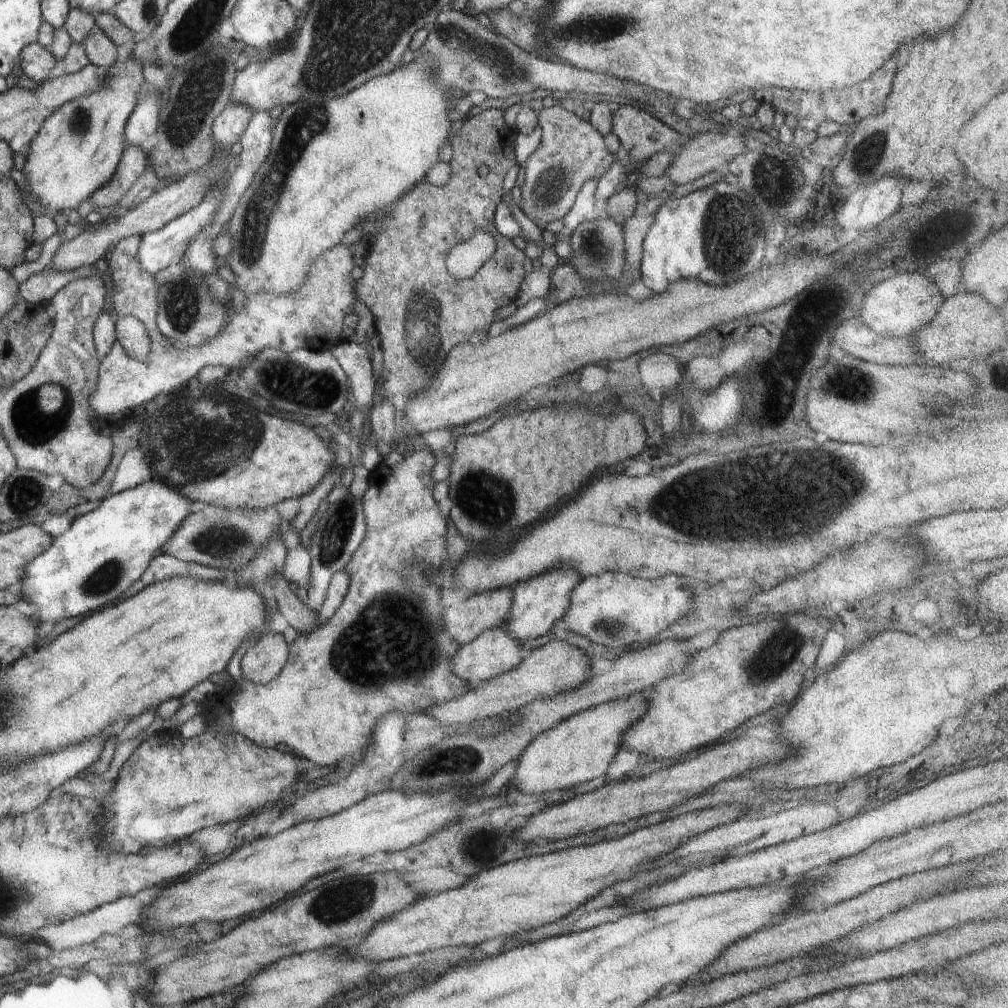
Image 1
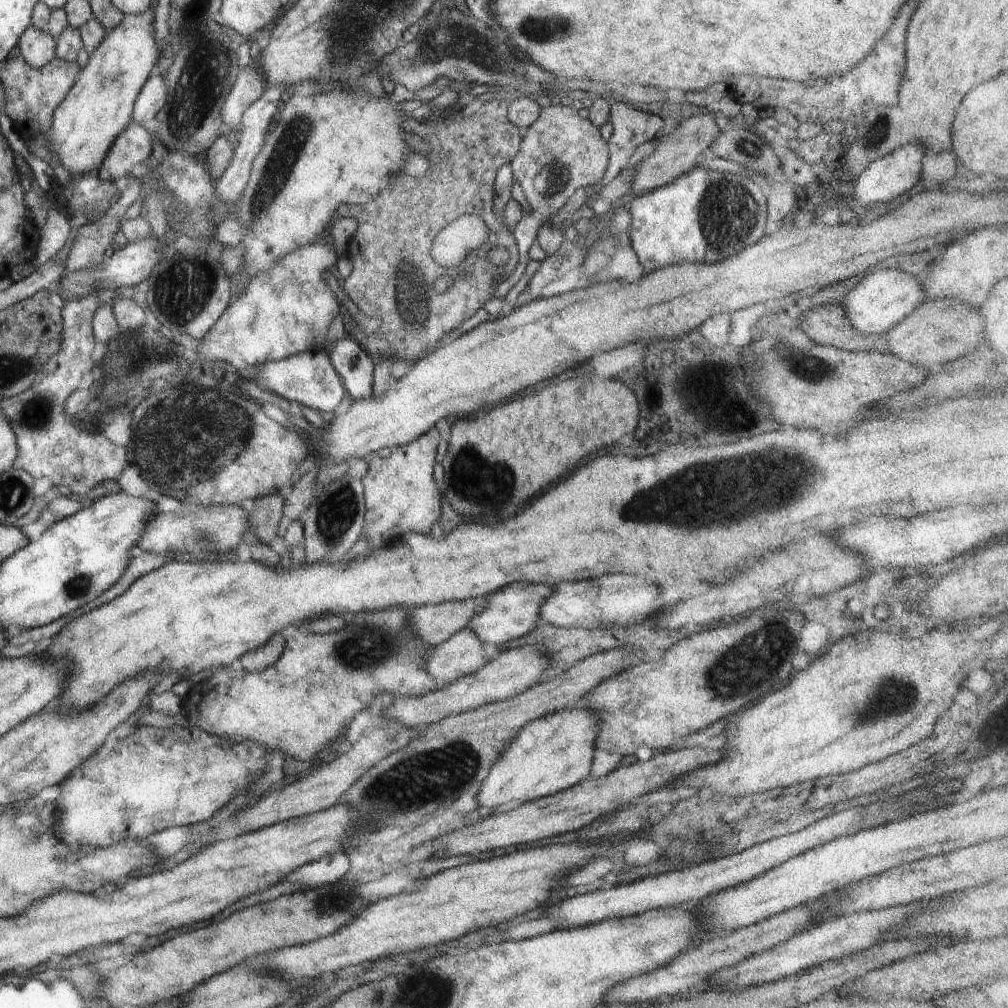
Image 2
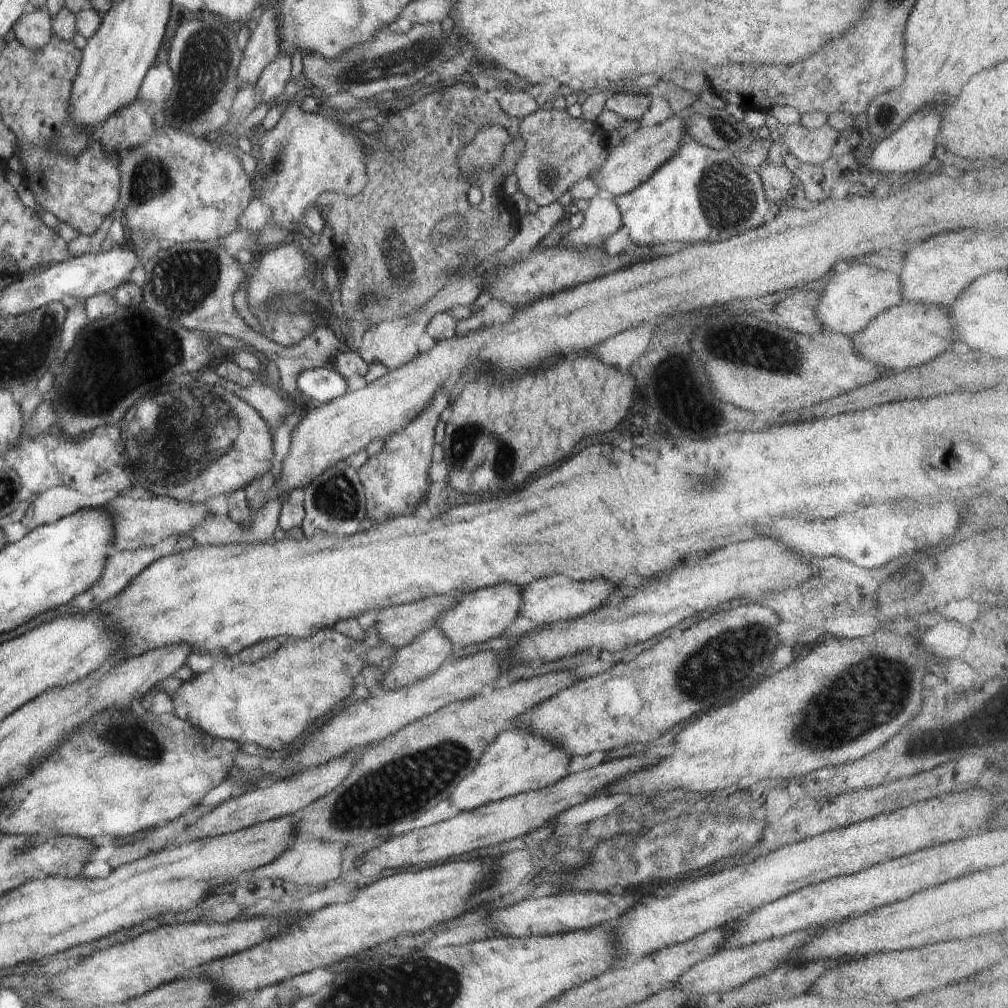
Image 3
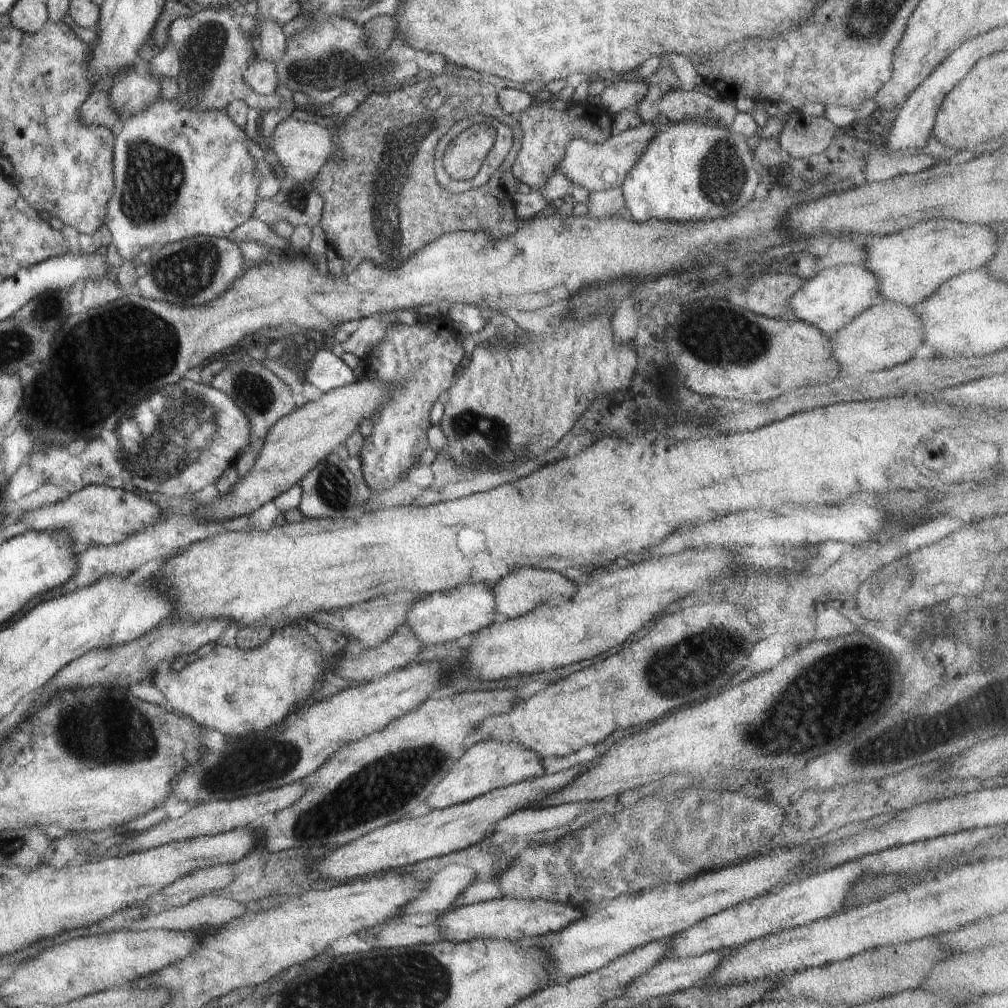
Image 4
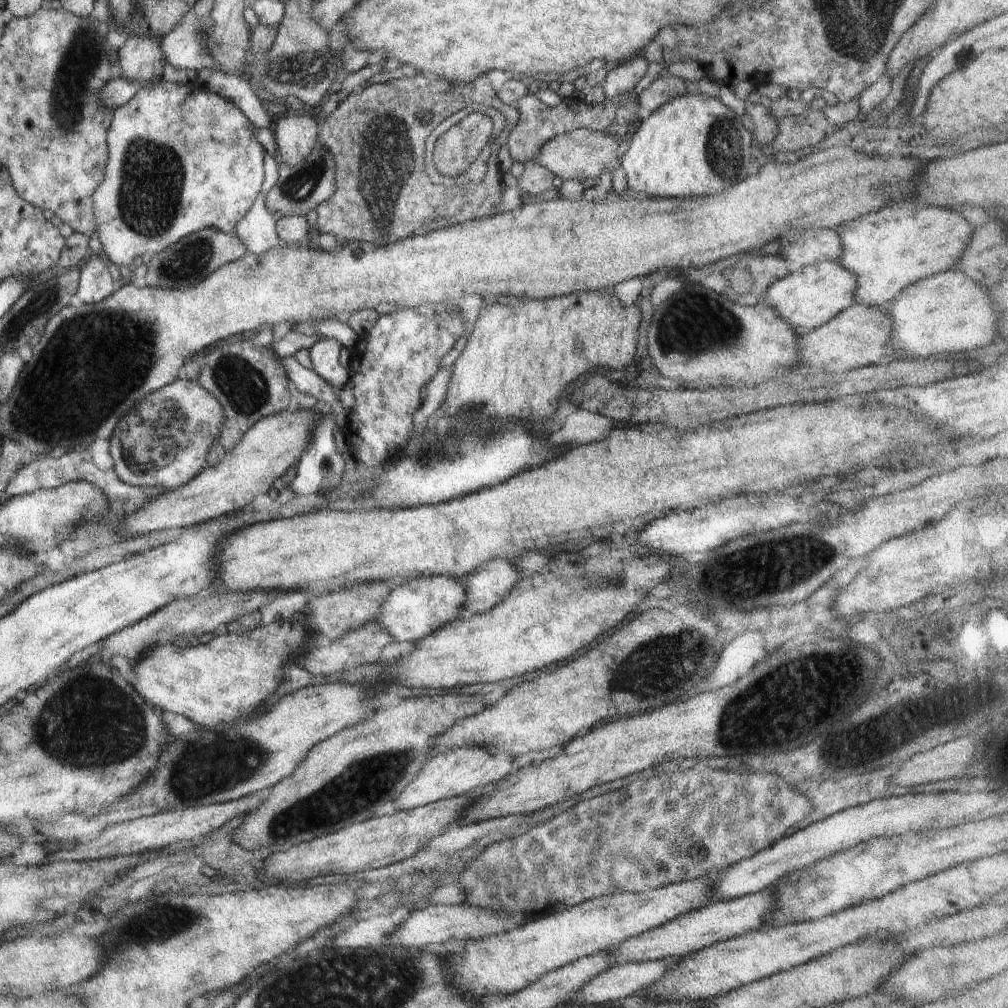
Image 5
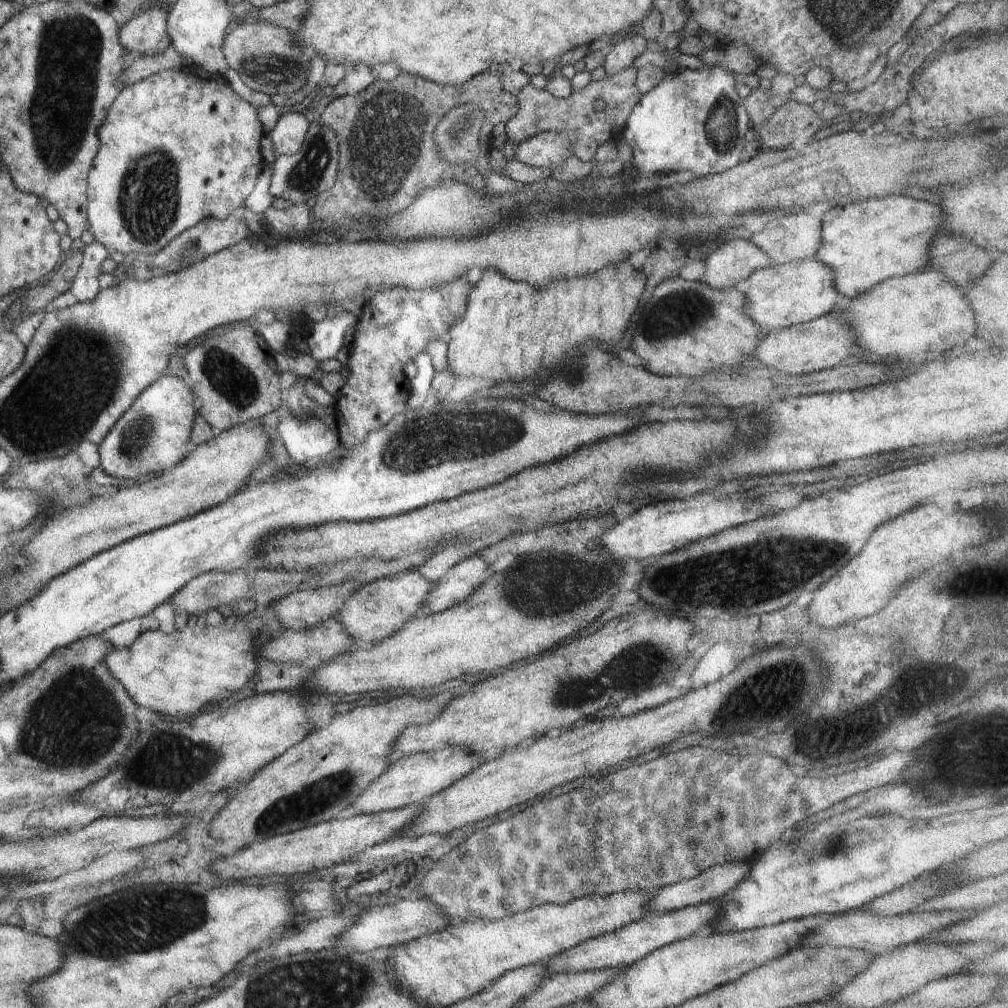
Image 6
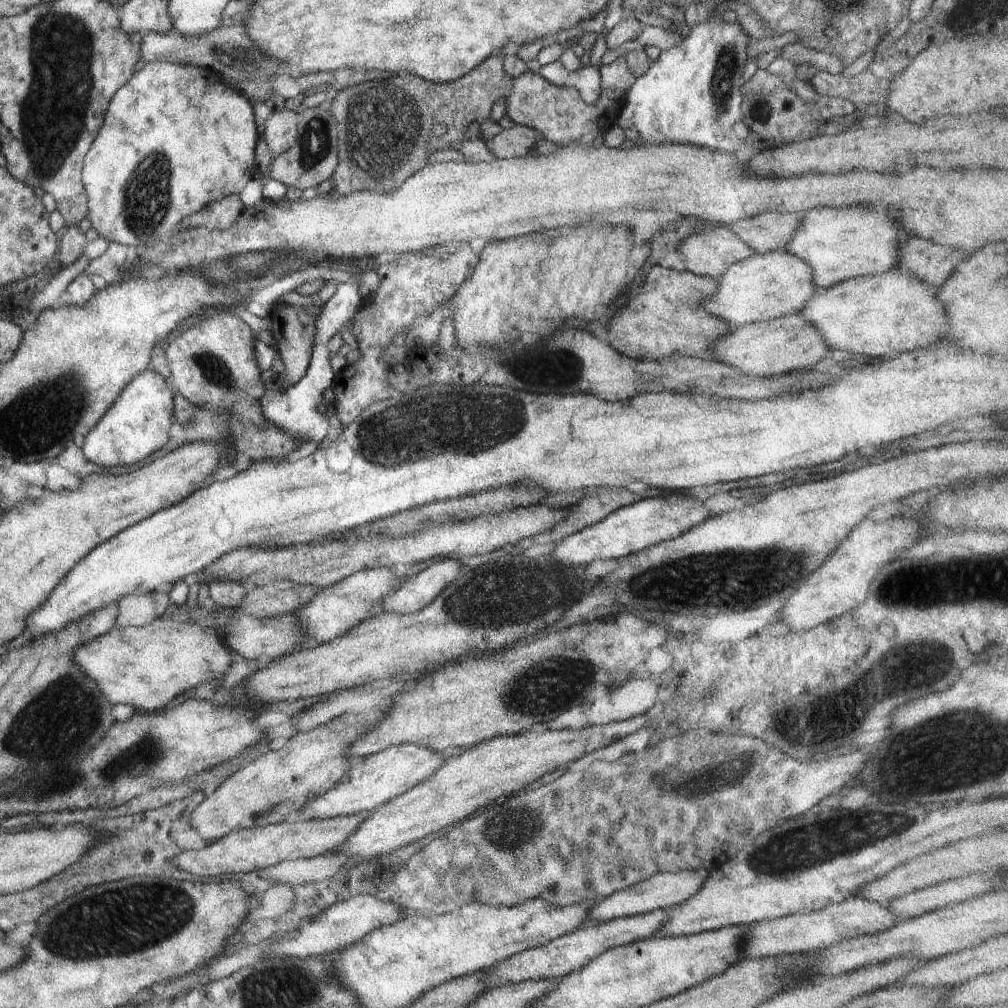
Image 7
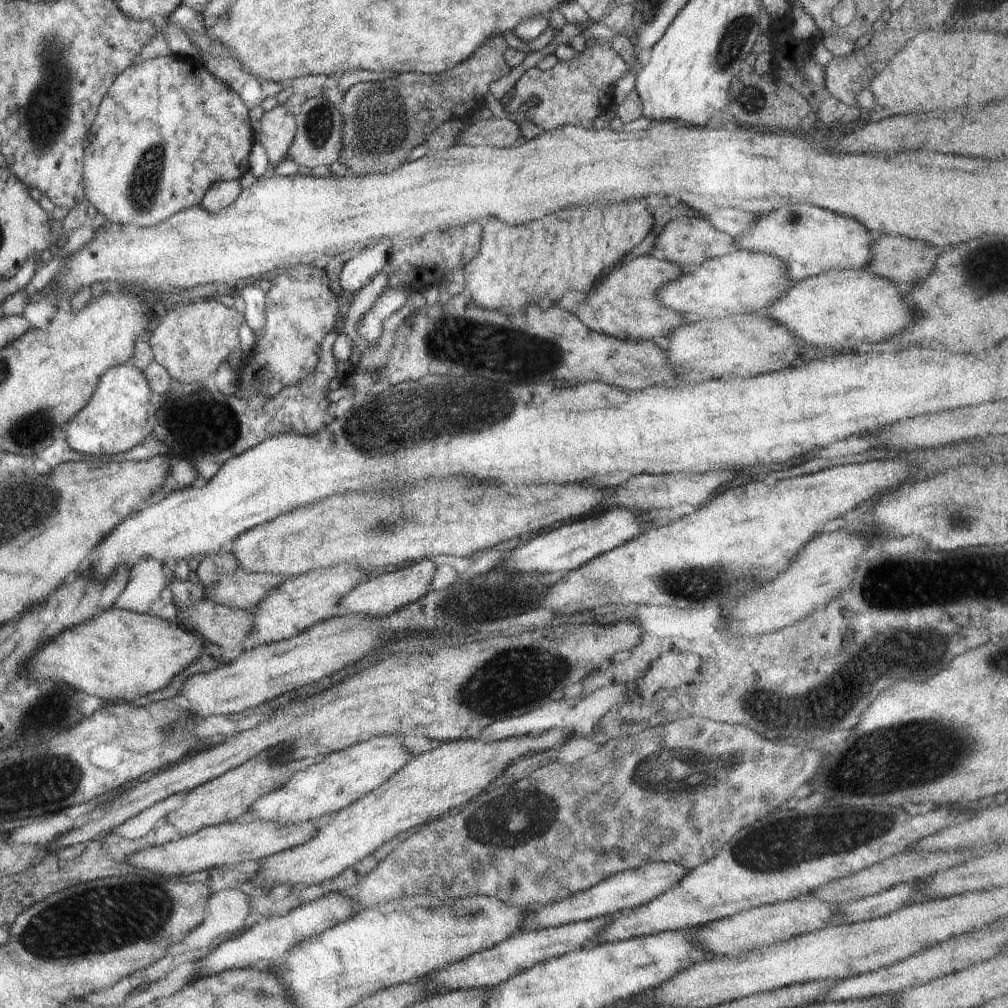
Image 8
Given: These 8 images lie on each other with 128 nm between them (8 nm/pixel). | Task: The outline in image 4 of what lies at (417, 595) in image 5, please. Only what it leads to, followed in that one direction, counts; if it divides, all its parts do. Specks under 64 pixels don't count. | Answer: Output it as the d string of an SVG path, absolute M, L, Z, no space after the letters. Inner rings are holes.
M485 584L462 585L443 593L432 593L407 614L407 624L426 647L442 646L462 636L478 635L495 621L495 590Z

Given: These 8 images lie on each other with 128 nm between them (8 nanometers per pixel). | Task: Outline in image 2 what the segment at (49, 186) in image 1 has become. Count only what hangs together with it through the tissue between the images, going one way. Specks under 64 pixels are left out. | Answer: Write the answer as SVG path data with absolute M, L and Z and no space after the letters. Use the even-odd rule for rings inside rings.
M155 4L143 15L125 15L123 22L108 37L80 70L72 90L53 112L48 134L49 148L71 177L98 172L111 147L132 122L136 106L146 82L156 70L159 46L155 38Z

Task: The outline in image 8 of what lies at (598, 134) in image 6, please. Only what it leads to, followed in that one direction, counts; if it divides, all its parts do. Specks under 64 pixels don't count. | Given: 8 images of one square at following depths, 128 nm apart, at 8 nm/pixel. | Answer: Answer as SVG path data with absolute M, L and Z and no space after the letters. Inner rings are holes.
M598 40L593 48L585 48L579 54L579 62L574 65L558 61L554 68L549 71L540 70L538 67L531 68L524 72L524 74L517 81L512 88L509 95L508 104L505 110L511 118L519 121L518 110L522 106L526 108L525 119L531 125L534 124L537 128L540 126L542 130L551 131L552 129L559 129L566 125L578 125L585 129L592 129L592 122L594 119L608 110L613 102L613 92L616 82L624 77L627 73L627 63L614 51L609 42Z

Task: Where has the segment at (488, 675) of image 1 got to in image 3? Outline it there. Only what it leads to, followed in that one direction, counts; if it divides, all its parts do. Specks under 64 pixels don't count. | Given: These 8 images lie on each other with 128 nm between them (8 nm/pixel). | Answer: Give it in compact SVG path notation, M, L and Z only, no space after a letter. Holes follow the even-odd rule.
M436 626L425 630L413 643L397 648L395 660L390 663L391 666L388 669L381 667L385 678L381 685L382 690L412 686L419 680L428 678L431 673L437 671L440 667L450 666L457 659L453 653L453 648L455 648L454 644L451 643L451 640L440 627Z

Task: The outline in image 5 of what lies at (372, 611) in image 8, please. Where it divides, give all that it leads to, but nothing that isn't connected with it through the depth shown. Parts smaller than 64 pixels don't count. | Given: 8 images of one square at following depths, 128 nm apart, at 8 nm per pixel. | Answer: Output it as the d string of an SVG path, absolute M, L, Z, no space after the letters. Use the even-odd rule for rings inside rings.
M498 558L498 560L492 560L490 564L482 564L478 572L471 573L466 579L458 579L458 582L467 586L467 601L461 616L466 619L468 616L481 615L497 607L503 600L506 600L521 580L522 574L508 560Z

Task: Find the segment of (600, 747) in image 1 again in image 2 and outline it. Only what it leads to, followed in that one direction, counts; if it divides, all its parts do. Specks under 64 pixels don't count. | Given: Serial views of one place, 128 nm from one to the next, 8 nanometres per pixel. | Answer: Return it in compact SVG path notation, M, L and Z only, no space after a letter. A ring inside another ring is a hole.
M583 705L528 723L483 780L478 792L482 808L488 812L510 800L529 803L581 783L590 776L600 731L601 714Z

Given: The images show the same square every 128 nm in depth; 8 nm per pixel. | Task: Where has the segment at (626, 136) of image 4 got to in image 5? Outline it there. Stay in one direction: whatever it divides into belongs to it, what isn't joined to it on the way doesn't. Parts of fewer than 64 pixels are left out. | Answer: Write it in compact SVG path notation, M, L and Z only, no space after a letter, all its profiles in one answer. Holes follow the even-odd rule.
M576 129L564 135L556 135L552 140L542 147L537 156L536 164L545 166L553 175L562 180L578 180L584 184L585 181L598 179L604 170L614 174L619 166L620 156L626 142L619 142L612 136L600 131L589 131Z

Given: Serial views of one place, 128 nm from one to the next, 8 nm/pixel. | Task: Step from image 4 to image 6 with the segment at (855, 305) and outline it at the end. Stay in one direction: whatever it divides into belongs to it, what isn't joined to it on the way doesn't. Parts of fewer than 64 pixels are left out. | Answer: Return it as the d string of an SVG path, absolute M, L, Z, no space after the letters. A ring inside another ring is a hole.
M816 258L772 264L760 269L746 280L746 288L750 288L746 290L747 313L768 333L779 333L783 328L829 315L842 302L833 270Z

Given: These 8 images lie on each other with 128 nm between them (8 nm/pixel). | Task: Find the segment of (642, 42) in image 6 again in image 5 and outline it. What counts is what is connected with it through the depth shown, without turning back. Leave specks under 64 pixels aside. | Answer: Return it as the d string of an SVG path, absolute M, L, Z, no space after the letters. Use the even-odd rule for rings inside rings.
M639 56L620 66L610 66L602 84L605 100L612 100L620 94L624 95L633 91L636 84L646 74L647 68L647 60L643 60Z

